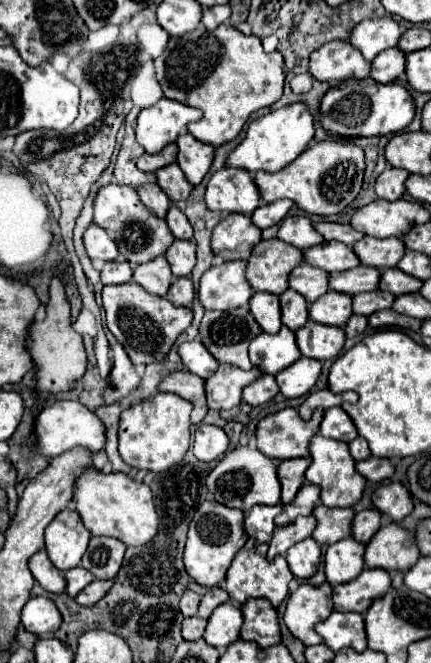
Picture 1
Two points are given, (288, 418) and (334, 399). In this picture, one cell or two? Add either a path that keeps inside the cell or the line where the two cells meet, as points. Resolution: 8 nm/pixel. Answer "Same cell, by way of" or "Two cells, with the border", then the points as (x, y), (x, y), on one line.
Two cells, with the border (298, 409), (299, 415), (302, 417), (302, 420), (307, 421), (311, 420), (314, 410), (317, 410), (318, 408), (325, 409)

